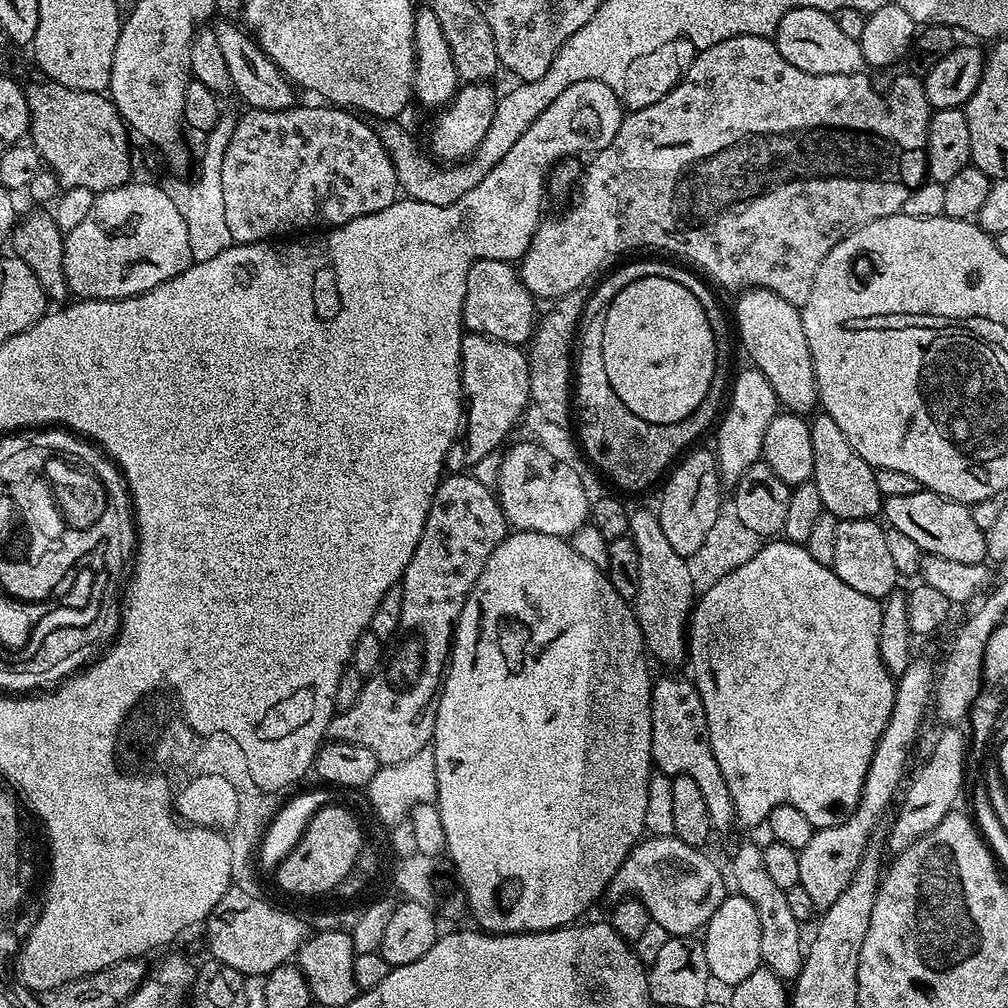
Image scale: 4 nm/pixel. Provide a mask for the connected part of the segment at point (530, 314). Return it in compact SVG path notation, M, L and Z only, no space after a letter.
M493 258L476 260L466 274L466 298L462 306L464 326L468 332L477 332L507 344L524 346L532 339L538 323L537 301L520 281L520 273L507 260Z

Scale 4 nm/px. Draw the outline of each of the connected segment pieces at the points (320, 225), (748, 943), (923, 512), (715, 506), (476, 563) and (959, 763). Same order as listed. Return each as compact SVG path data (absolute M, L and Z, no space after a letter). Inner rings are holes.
M339 106L320 107L324 108L254 108L239 117L237 129L230 138L222 161L226 223L235 243L268 242L279 237L276 236L279 232L295 233L292 232L295 228L324 230L329 226L345 224L359 216L386 210L386 206L396 203L396 167L392 164L388 151L384 149L379 131L375 127L371 128L367 124L369 121L361 118L355 111Z
M728 894L725 897L709 918L702 939L708 970L715 983L717 980L727 986L741 984L750 978L750 974L754 974L754 970L762 967L762 922L758 922L758 910L754 910L754 902L742 895Z
M921 490L907 498L890 498L882 504L882 516L887 527L906 534L916 542L921 553L950 558L953 562L985 563L988 551L982 529L974 523L971 507L948 500L936 492Z
M699 448L689 451L667 473L663 481L665 484L664 493L660 496L660 508L658 507L662 530L666 534L666 539L670 541L670 547L678 550L678 554L685 558L701 549L706 534L713 529L718 519L722 503L722 497L720 497L722 481L720 467L716 464L716 453Z
M448 474L441 479L434 494L434 502L430 506L430 514L426 514L426 526L422 530L422 538L418 538L414 558L410 558L410 566L406 566L404 571L400 631L396 633L394 643L380 667L365 679L362 694L358 694L358 702L354 702L350 710L337 711L333 715L326 733L329 741L366 746L366 750L374 750L384 766L406 762L406 758L414 758L418 750L431 745L440 690L462 606L474 582L478 582L478 574L482 574L489 554L501 544L509 532L508 520L500 508L495 491L489 485L487 488L482 481L475 480L472 474Z
M948 726L944 733L936 740L928 761L916 772L916 777L903 789L902 799L899 801L900 813L892 824L892 833L888 836L888 848L892 854L905 852L918 838L922 838L942 818L957 807L956 799L964 788L964 748L966 752L966 736L960 733L956 726ZM908 788L908 789L907 789ZM904 796L904 801L903 800Z

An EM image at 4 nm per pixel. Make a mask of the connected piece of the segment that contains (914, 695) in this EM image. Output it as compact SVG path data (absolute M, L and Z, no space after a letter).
M917 655L910 662L910 666L906 666L906 674L902 674L896 680L894 710L874 750L874 758L870 758L870 770L866 770L866 782L862 786L858 806L853 810L852 816L846 818L846 822L838 826L815 829L810 842L806 842L806 846L799 849L799 887L804 888L809 902L817 910L834 906L834 902L846 890L846 886L850 886L850 878L854 878L854 870L858 870L858 862L862 862L864 850L873 839L872 831L875 830L876 823L883 818L884 811L892 804L892 799L893 804L897 799L905 783L904 771L908 768L912 743L919 736L920 727L924 724L924 715L927 712L929 715L930 705L934 700L937 675L937 665L935 668L924 656Z

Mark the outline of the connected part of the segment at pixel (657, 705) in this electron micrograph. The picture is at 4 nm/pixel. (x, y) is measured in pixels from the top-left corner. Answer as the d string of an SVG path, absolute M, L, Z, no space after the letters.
M664 676L652 685L652 762L663 775L689 776L698 782L702 798L706 798L706 810L717 833L733 827L736 819L734 802L726 778L718 770L714 750L710 750L710 730L706 726L706 710L691 679L680 676Z

